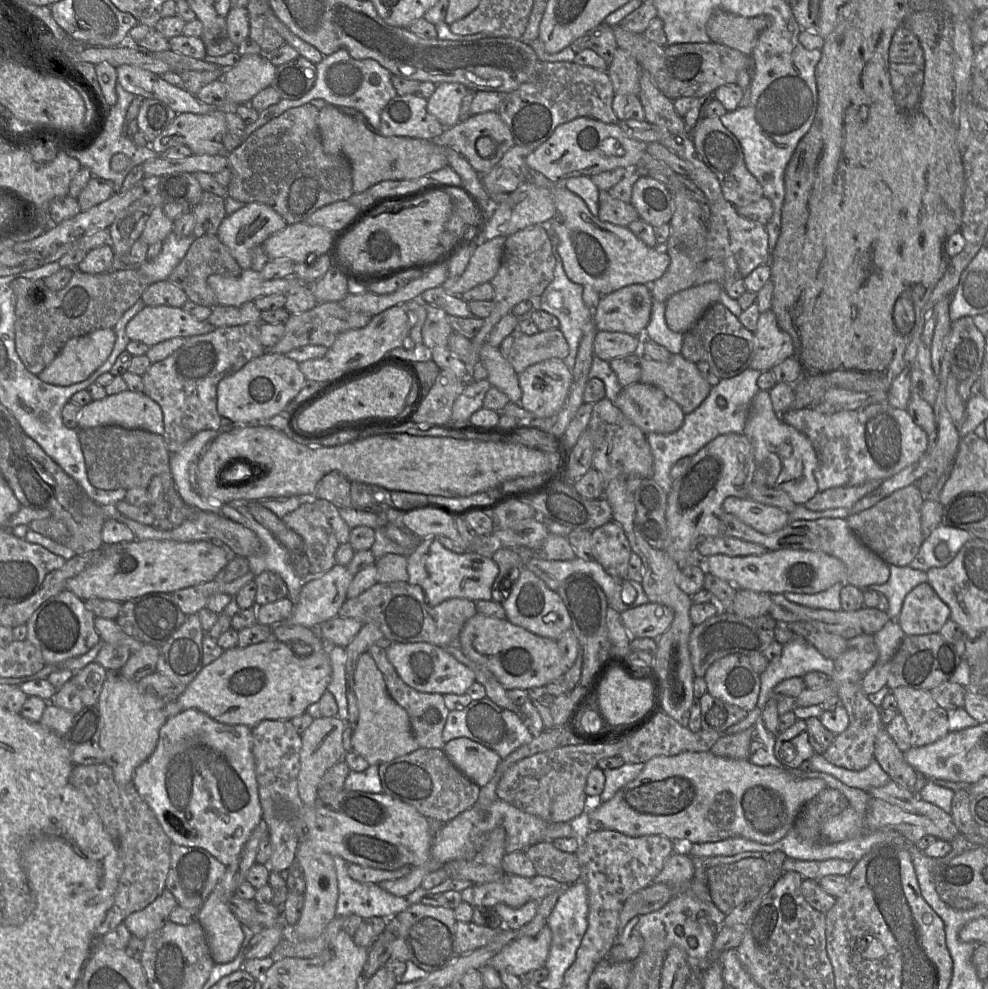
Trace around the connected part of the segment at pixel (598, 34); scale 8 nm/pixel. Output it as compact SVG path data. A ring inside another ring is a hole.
M602 22L596 28L572 42L569 47L575 53L579 53L585 49L592 50L609 65L618 47L612 28Z

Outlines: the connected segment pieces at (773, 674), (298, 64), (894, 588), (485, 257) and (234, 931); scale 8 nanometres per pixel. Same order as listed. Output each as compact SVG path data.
M794 636L783 644L782 653L779 657L769 661L766 669L760 674L760 692L756 707L749 711L747 716L738 723L728 727L721 734L731 735L753 727L758 717L762 715L762 708L770 698L772 689L782 680L791 677L802 677L811 671L820 671L831 676L834 670L834 660L823 656L813 645L804 638Z
M299 56L276 67L271 86L281 99L295 100L307 94L317 78L316 65Z
M889 565L890 577L884 584L869 585L862 590L875 590L883 593L888 600L888 615L896 621L906 595L917 585L928 583L927 574L910 566L898 567Z
M498 236L480 243L463 274L456 280L450 280L446 290L461 296L479 284L490 282L500 268L505 242L506 237Z
M262 820L251 833L237 858L228 866L216 887L199 909L198 922L207 936L209 951L215 964L225 964L236 958L244 940L241 923L229 908L229 899L235 895L237 887L245 880L247 871L256 863L255 857L260 842L269 836L267 824Z

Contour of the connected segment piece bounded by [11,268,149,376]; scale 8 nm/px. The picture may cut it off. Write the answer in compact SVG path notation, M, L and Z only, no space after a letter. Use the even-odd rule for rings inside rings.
M138 268L99 274L75 269L68 284L59 291L49 289L43 279L15 279L11 283L16 298L15 349L25 368L37 376L55 359L69 339L99 329L113 329L123 314L141 299L148 286L148 278Z

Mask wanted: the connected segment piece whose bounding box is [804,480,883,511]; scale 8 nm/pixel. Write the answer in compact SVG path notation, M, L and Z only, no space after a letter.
M871 480L858 486L834 487L818 491L804 506L812 511L851 508L855 502L862 499L865 495L877 490L882 482L882 480Z

